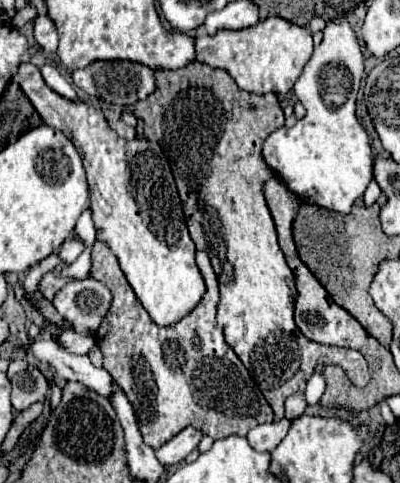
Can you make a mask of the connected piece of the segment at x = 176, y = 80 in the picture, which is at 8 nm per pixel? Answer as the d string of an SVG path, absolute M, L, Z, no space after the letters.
M191 62L179 70L155 70L155 86L155 92L151 92L145 100L127 108L135 116L143 118L147 140L159 142L171 164L189 234L197 250L205 250L209 254L219 280L221 302L217 308L217 324L223 326L225 342L239 356L271 404L275 420L283 418L283 404L287 396L305 390L305 384L317 364L339 366L347 372L351 384L367 386L369 370L361 352L353 348L317 344L305 338L293 320L297 298L295 276L277 244L275 224L263 198L263 184L273 176L273 170L263 162L261 148L265 138L285 124L283 108L277 96L273 92L263 96L243 92L225 70L217 70L201 62Z

